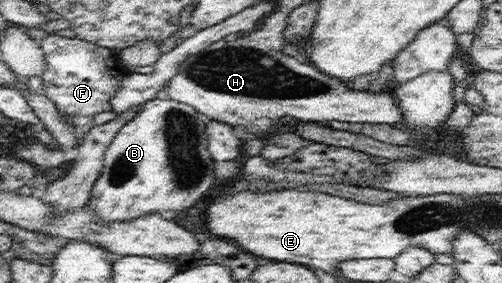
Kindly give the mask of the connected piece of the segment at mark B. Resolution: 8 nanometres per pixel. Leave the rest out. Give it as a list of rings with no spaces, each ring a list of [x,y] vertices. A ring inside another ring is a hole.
[[[157,97],[139,106],[138,113],[113,137],[104,154],[104,167],[91,189],[90,203],[97,221],[126,221],[158,211],[183,211],[193,207],[214,185],[214,160],[207,148],[206,126],[209,117],[194,107],[172,99]]]

